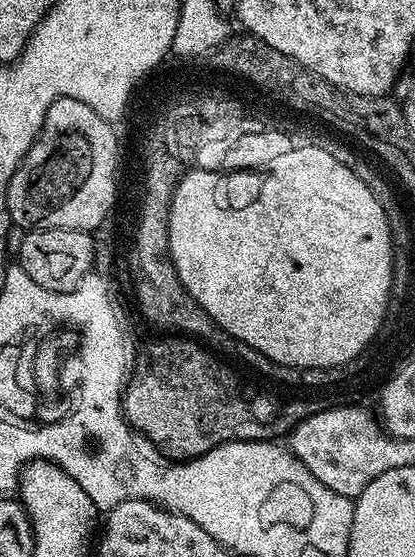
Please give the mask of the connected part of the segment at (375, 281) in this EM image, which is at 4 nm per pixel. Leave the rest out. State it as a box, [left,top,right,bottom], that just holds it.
[167,148,393,369]

